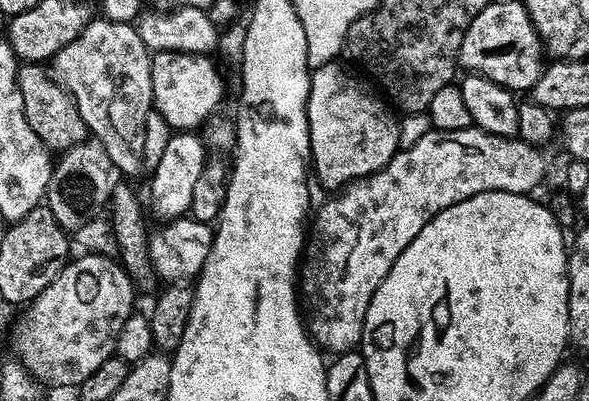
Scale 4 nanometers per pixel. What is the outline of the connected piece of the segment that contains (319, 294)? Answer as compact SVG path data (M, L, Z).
M474 125L456 131L432 129L425 133L425 137L421 137L421 141L417 141L417 145L396 151L377 173L356 179L338 193L332 194L331 200L316 215L314 212L297 272L301 314L308 335L324 352L356 350L363 342L365 313L369 313L369 301L373 301L377 285L385 281L397 257L401 257L401 253L405 253L405 249L415 242L425 225L429 225L437 213L449 209L449 205L457 205L457 201L465 201L477 193L504 191L526 196L534 192L531 190L547 175L547 159L543 154L540 148L526 143L524 139L497 137Z

